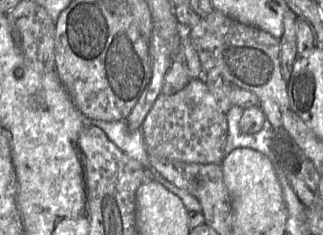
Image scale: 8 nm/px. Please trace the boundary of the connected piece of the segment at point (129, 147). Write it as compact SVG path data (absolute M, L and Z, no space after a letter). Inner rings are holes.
M84 117L84 125L102 129L122 152L137 160L145 168L150 168L150 157L145 149L141 130L131 131L126 119L107 122Z

